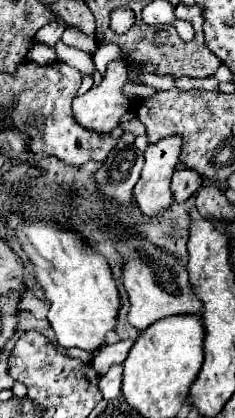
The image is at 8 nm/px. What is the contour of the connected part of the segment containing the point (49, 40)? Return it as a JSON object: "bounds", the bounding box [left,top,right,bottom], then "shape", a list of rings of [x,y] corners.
{"bounds":[36,21,66,47],"shape":[[[64,21],[48,23],[48,25],[44,25],[42,29],[38,29],[38,33],[36,33],[36,41],[38,41],[38,43],[44,43],[44,45],[54,47],[54,45],[56,45],[56,41],[62,37],[64,29],[66,29]]]}

